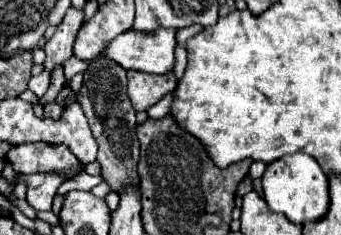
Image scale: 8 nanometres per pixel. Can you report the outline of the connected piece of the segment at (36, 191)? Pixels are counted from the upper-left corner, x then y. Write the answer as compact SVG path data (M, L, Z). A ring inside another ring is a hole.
M31 174L19 176L17 182L27 182L27 202L37 212L51 210L51 200L57 192L57 186L63 182L59 174Z

